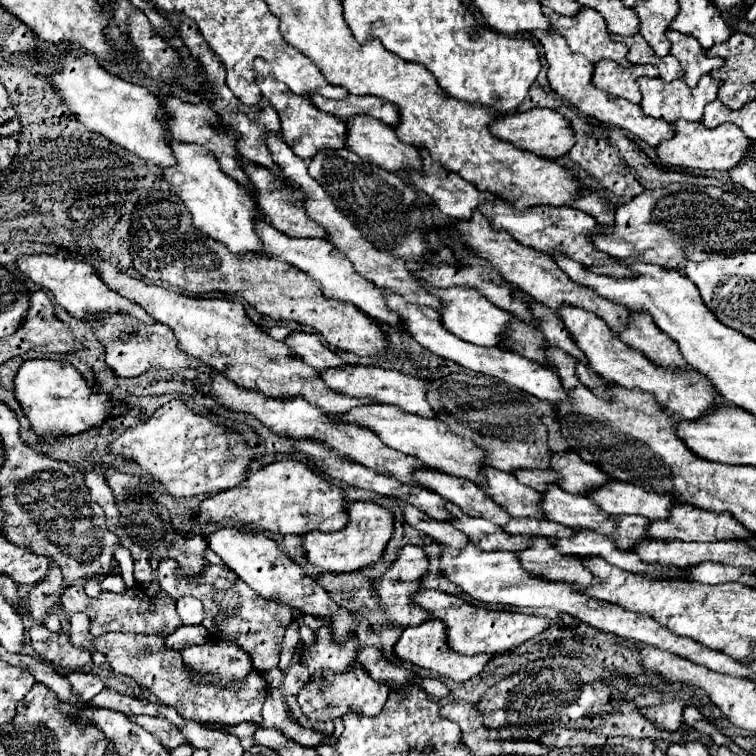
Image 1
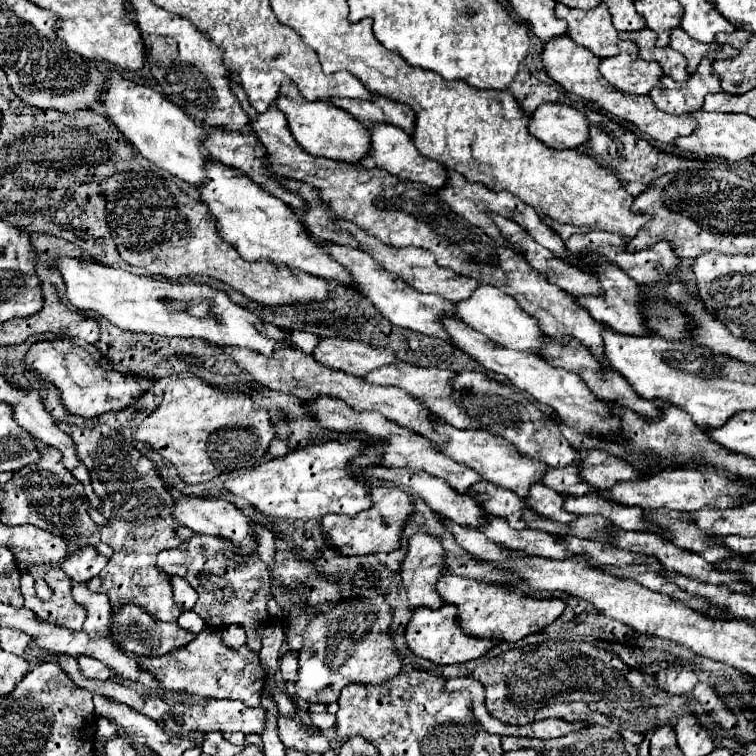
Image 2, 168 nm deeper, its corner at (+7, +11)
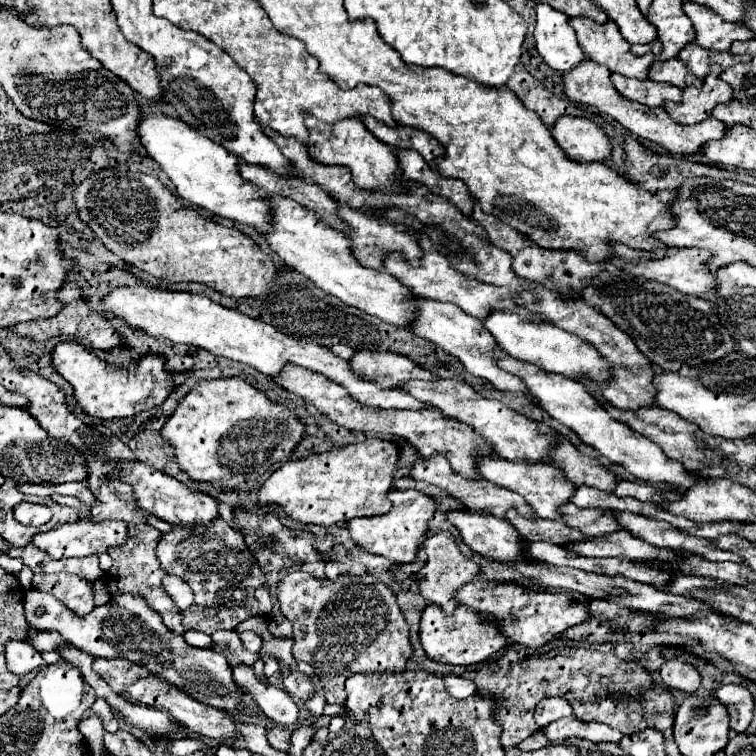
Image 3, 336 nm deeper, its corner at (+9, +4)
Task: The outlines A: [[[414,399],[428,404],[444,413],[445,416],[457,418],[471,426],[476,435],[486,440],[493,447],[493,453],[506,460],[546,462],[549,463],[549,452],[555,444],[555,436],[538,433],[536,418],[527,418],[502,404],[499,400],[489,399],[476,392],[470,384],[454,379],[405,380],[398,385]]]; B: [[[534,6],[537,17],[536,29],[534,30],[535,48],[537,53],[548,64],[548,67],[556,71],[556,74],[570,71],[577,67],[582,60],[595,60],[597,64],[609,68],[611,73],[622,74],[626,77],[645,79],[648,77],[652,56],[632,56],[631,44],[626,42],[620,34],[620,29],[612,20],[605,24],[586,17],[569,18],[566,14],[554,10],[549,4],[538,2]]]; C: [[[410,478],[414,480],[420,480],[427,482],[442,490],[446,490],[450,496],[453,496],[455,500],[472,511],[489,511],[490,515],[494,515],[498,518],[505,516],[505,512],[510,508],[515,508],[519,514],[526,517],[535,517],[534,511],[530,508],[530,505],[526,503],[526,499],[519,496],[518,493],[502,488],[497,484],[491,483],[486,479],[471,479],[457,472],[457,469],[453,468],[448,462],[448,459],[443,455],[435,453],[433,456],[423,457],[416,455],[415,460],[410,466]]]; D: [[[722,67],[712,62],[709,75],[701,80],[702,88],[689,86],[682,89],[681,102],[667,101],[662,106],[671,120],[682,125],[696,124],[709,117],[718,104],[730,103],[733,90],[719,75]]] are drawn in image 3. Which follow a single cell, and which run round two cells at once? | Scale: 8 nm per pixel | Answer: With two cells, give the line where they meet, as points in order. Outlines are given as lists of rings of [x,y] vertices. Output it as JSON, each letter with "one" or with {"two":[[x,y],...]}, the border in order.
{"A":"one","B":{"two":[[569,18],[569,25],[575,33],[581,51],[587,58]]},"C":"one","D":"one"}

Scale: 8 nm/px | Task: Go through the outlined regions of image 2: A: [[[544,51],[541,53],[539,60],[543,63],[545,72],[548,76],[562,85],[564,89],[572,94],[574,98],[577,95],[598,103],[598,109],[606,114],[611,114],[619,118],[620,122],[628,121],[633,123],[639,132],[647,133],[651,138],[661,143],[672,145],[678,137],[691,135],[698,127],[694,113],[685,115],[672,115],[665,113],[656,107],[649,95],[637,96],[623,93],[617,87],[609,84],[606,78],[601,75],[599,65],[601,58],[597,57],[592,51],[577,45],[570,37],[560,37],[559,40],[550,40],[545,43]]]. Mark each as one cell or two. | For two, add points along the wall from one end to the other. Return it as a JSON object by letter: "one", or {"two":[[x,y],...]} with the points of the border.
{"A":"one"}

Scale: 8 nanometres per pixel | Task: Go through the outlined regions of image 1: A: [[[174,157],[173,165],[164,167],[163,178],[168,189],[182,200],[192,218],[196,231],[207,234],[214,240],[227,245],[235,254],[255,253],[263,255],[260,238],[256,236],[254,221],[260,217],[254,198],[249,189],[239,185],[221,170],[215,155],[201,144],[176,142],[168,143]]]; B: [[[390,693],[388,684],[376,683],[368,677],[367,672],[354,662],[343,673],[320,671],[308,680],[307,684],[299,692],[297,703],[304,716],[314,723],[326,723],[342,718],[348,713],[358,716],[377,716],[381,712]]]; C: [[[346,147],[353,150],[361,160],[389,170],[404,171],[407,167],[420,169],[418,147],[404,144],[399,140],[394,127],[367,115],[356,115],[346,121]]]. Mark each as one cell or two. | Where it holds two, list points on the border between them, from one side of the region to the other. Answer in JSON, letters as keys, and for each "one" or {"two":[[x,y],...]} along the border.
{"A":"one","B":"one","C":"one"}

